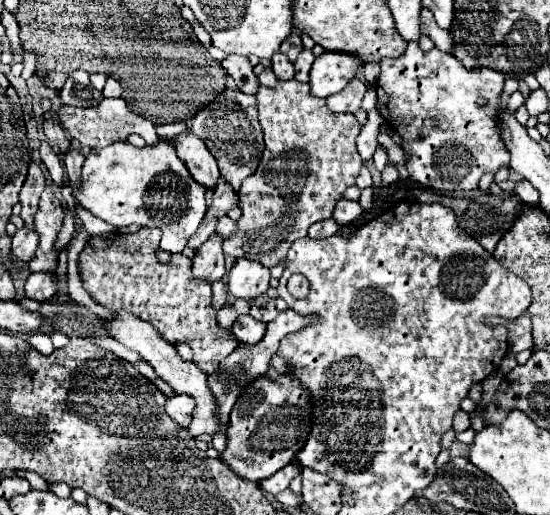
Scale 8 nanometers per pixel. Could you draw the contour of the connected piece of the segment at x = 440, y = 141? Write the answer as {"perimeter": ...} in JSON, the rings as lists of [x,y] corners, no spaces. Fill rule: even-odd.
{"perimeter":[[[409,42],[407,50],[399,58],[383,58],[381,74],[377,78],[377,108],[387,124],[405,140],[403,150],[407,154],[409,178],[439,192],[475,190],[483,174],[497,174],[499,168],[509,166],[509,152],[497,136],[493,124],[493,112],[497,108],[497,96],[503,88],[505,76],[489,68],[467,70],[453,54],[445,54],[437,48],[423,52],[417,42]],[[485,98],[487,104],[479,106],[477,100]]]}

